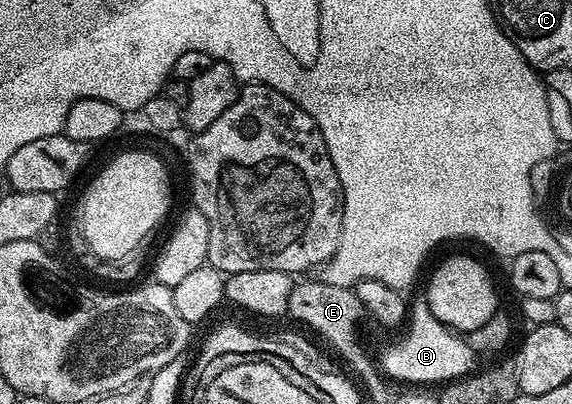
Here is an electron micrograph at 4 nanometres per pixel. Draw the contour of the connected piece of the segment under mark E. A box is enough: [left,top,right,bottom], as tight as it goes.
[288,277,380,383]

